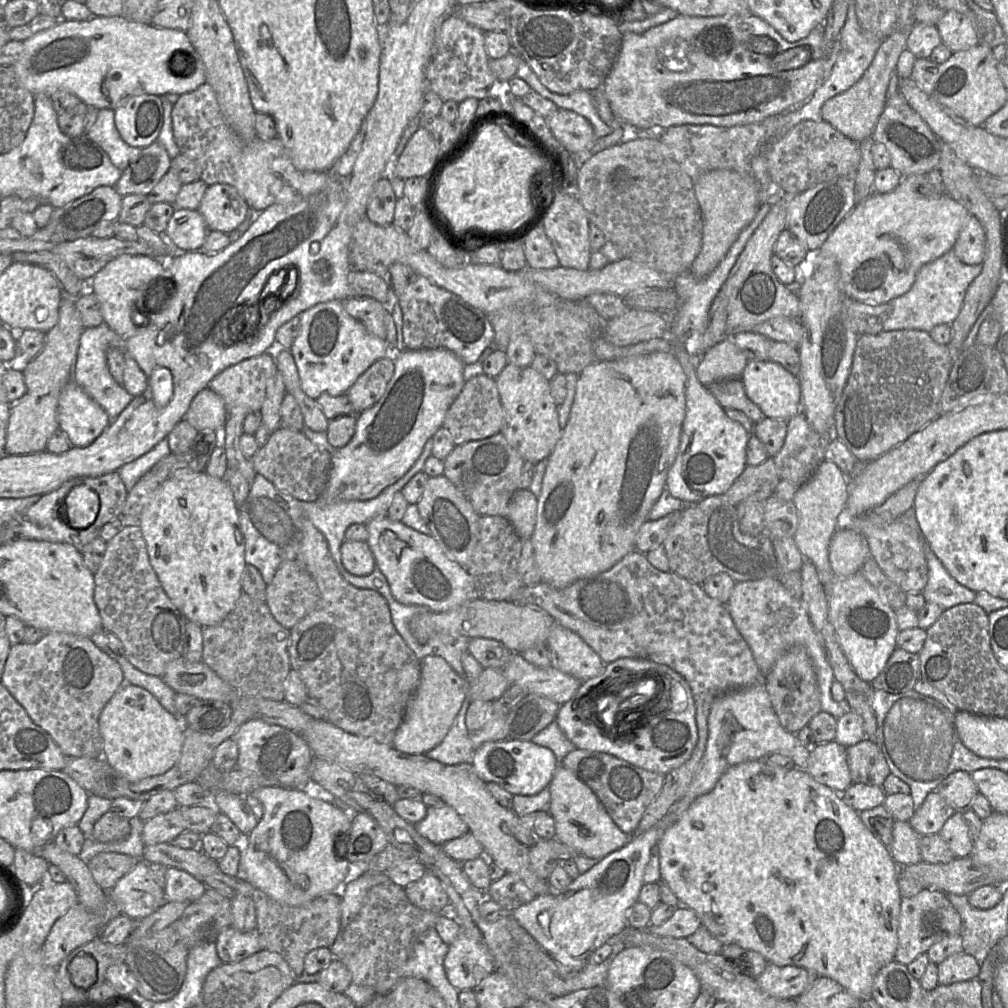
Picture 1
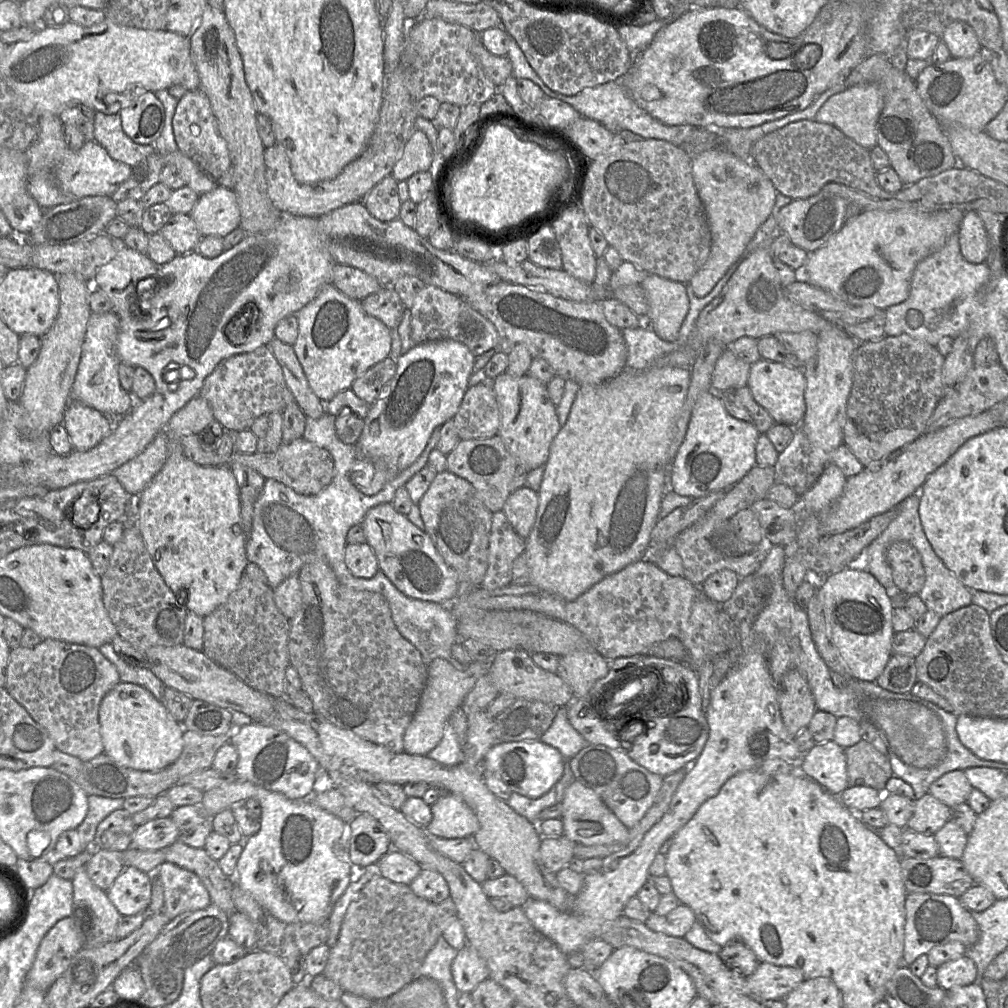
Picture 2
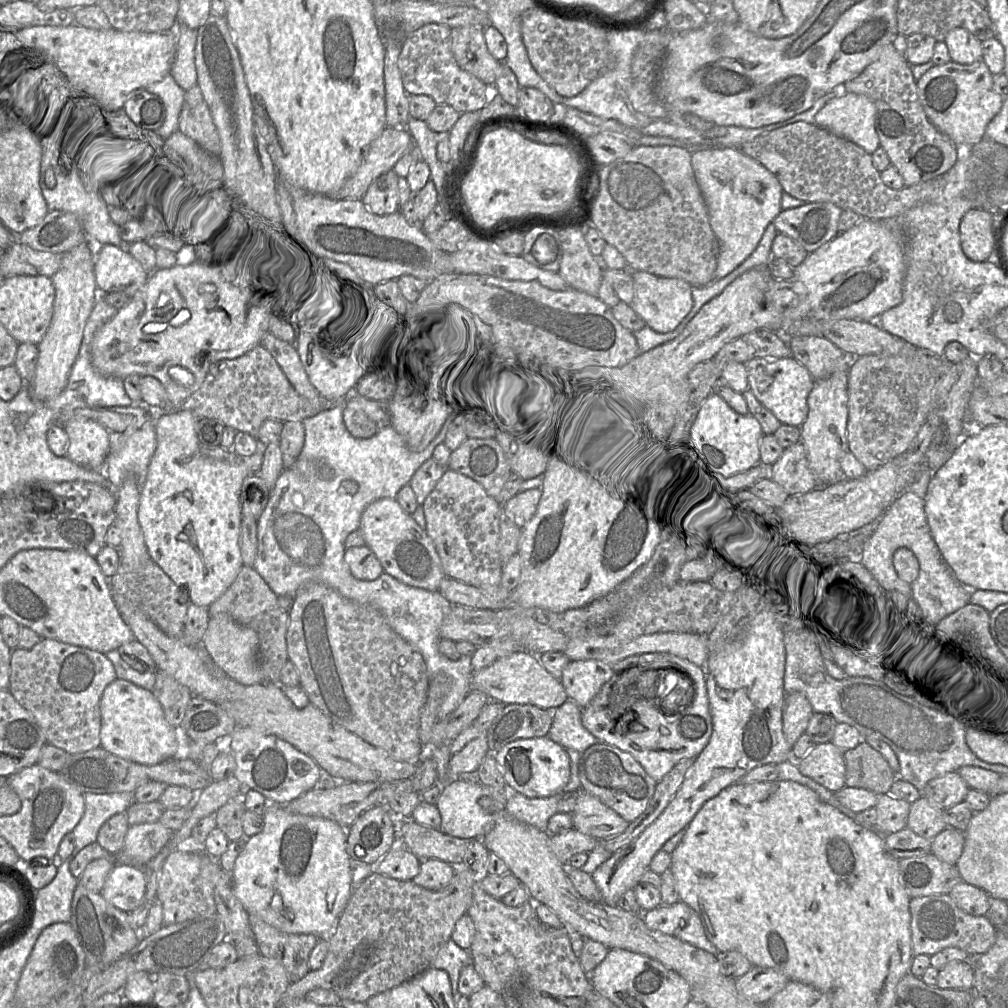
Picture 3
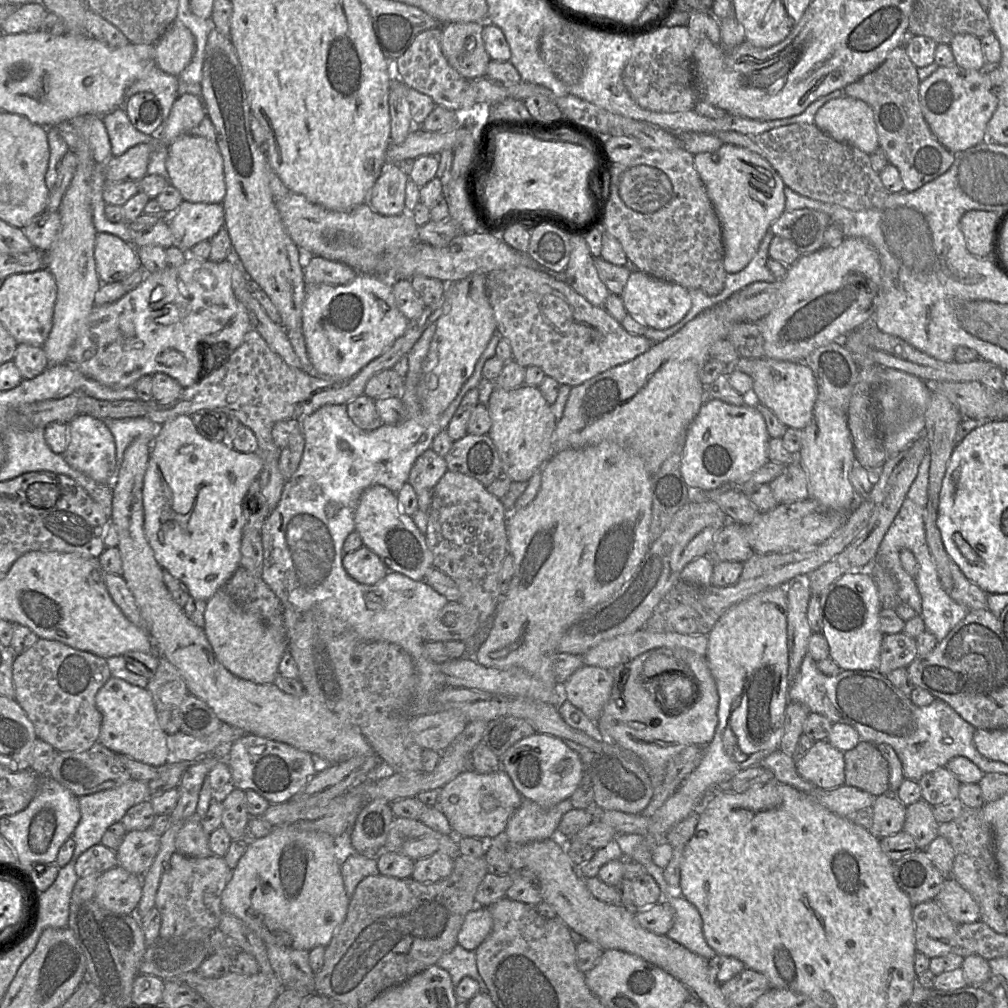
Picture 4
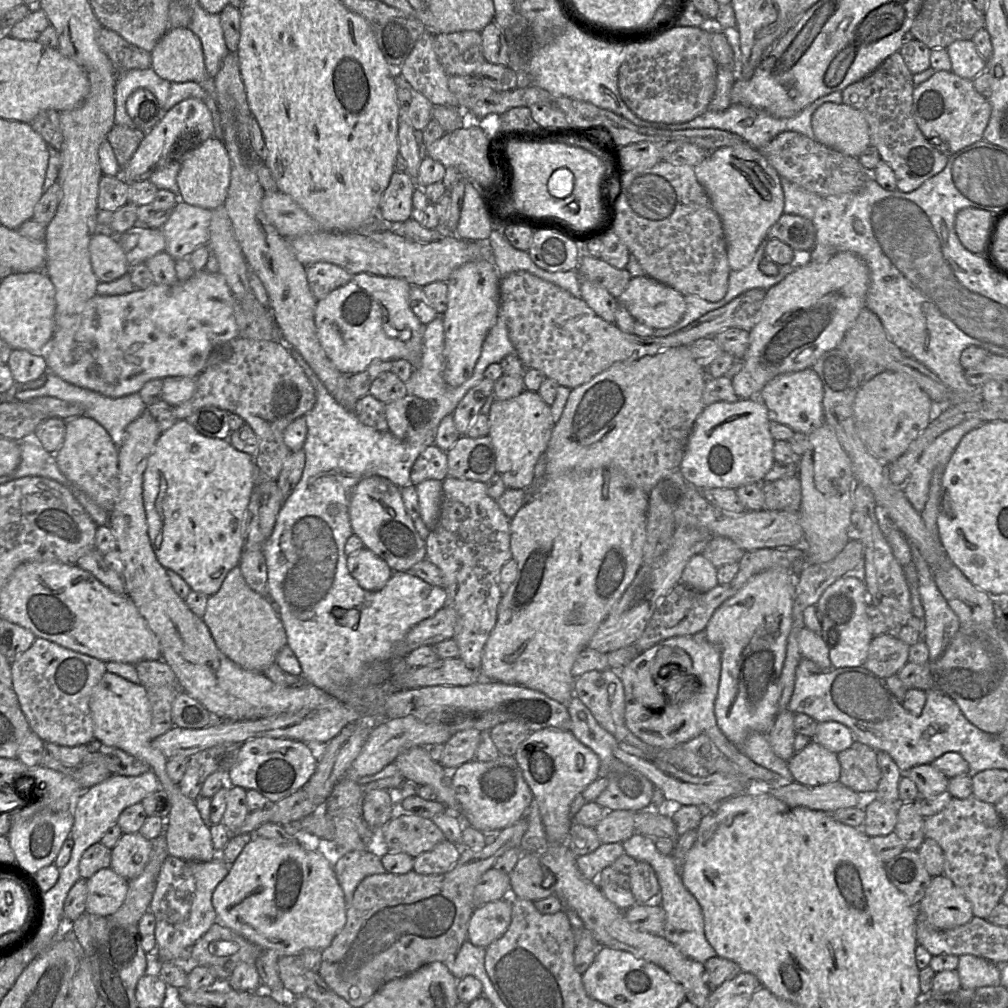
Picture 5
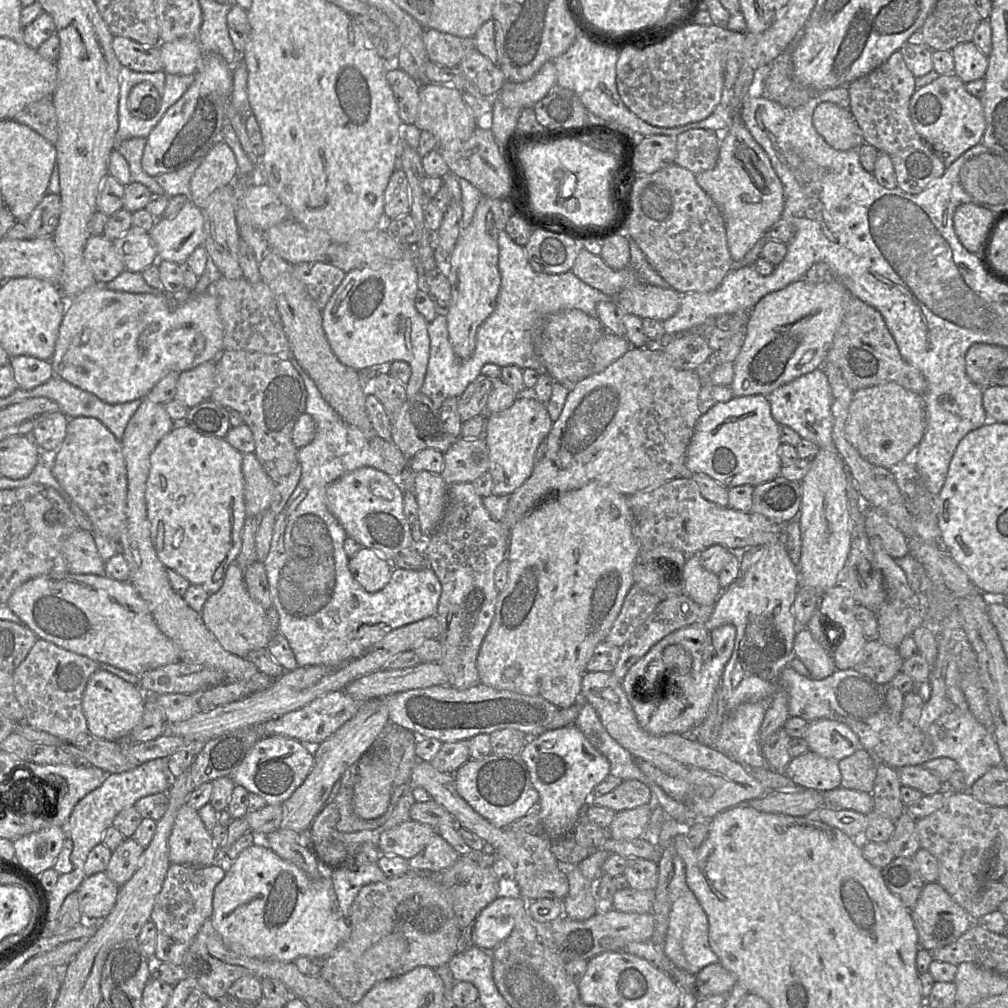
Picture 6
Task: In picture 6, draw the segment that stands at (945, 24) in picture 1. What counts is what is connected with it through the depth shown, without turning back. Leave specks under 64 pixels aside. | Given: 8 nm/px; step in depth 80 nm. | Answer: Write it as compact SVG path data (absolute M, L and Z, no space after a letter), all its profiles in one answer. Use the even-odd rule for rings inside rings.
M973 41L957 44L951 53L954 59L954 74L964 83L985 76L988 57L979 50Z

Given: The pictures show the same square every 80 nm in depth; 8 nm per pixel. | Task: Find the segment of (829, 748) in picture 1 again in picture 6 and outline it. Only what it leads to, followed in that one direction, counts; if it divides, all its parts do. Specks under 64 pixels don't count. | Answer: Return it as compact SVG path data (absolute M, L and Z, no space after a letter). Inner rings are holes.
M811 750L792 758L783 772L795 785L807 789L824 792L841 786L838 761Z

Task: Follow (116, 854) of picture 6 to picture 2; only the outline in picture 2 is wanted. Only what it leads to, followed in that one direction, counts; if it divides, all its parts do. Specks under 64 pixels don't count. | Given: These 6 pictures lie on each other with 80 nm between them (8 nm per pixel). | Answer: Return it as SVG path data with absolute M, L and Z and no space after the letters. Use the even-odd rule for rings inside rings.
M170 816L150 820L135 827L131 847L147 851L165 849L178 840L180 833Z

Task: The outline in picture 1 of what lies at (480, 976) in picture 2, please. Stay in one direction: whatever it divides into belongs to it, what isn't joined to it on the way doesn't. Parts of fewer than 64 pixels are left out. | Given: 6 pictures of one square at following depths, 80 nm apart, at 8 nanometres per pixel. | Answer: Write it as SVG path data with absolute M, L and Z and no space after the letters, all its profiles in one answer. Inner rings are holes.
M463 931L449 945L443 965L448 981L459 992L473 990L495 969L486 945L481 940L468 937Z

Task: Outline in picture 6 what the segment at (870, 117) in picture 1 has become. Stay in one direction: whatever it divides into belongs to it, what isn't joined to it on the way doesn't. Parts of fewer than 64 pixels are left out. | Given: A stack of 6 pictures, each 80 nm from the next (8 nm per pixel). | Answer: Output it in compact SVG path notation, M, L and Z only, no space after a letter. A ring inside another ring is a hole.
M821 102L814 109L812 123L818 134L836 150L858 149L864 143L862 132L849 108Z

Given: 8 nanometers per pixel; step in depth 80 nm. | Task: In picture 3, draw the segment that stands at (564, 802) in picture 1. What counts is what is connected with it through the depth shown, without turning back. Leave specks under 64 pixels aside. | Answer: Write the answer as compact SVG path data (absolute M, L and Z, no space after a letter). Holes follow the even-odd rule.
M582 789L579 790L572 815L574 829L598 840L620 835L630 824L597 797Z

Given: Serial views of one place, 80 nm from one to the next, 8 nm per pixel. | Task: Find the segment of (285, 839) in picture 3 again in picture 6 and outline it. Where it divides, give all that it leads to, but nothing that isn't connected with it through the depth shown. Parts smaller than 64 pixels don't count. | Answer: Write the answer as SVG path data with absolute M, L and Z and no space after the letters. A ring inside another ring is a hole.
M261 840L244 849L231 863L224 861L223 856L222 867L225 876L214 888L210 919L214 929L234 952L282 962L293 962L300 956L322 961L349 937L351 929L338 906L331 877L311 879L297 866L281 859Z

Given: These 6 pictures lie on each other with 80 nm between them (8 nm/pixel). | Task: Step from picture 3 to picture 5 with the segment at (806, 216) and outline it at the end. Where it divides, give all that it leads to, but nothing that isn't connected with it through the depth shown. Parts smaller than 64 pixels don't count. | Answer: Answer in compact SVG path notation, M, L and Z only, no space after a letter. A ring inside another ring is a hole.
M783 213L769 228L766 237L779 239L796 253L810 253L817 244L813 223L807 218L793 214Z

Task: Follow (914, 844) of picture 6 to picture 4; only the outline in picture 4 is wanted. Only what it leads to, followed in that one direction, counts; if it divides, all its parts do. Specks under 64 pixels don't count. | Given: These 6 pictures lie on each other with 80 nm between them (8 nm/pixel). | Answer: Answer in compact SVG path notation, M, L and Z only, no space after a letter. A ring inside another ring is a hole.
M923 799L906 806L903 830L913 837L919 850L925 850L938 836L938 827L933 806Z

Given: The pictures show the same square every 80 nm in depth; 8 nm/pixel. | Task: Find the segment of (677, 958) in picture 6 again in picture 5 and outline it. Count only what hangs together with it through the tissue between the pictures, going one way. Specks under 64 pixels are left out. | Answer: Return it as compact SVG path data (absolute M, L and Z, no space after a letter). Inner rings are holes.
M635 833L622 842L627 855L637 862L650 864L655 870L661 889L661 906L666 913L662 936L679 949L686 957L704 964L708 959L717 956L705 937L704 916L696 898L684 886L680 872L676 868L673 855L661 854L653 838Z

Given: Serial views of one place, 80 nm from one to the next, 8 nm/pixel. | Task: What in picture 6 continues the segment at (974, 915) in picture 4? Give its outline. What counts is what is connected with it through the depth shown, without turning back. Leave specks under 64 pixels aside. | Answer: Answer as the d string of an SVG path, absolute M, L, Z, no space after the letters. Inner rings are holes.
M937 881L925 884L911 914L918 932L919 947L928 951L955 942L975 922Z

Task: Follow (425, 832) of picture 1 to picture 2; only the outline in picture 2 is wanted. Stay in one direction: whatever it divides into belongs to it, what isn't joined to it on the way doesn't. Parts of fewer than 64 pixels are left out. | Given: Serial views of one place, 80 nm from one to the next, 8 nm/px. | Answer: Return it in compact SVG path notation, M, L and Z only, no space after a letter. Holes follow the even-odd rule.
M442 793L430 808L432 820L425 827L428 834L446 839L473 839L479 829L479 822L473 810L455 795Z

